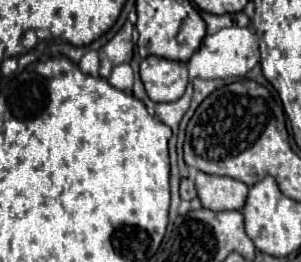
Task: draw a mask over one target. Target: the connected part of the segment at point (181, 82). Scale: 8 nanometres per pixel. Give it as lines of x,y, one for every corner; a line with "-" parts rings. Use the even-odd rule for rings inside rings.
148,55
140,63
140,77
148,97
154,103
174,101
184,95
188,85
188,65

